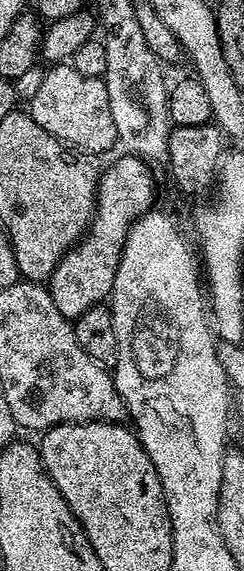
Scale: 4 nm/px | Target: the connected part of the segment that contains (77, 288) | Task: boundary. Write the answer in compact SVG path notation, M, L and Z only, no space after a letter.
M123 154L120 160L115 160L111 165L102 169L99 178L99 189L95 195L95 214L91 218L91 224L87 227L82 240L78 240L73 247L63 255L61 262L53 270L51 279L46 281L45 287L53 298L53 306L61 310L61 314L69 321L78 320L81 314L85 314L90 308L100 307L110 297L113 290L113 278L117 274L117 266L121 262L123 244L131 233L131 227L136 220L145 213L152 211L155 200L155 176L151 173L152 165L140 158Z

